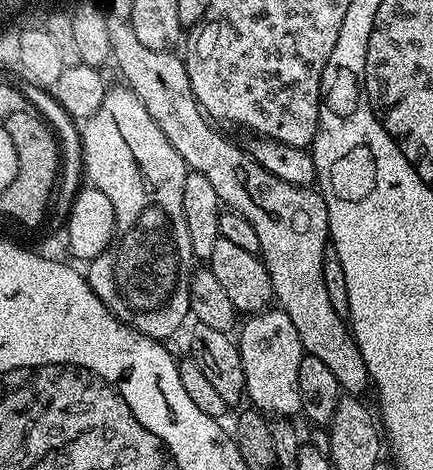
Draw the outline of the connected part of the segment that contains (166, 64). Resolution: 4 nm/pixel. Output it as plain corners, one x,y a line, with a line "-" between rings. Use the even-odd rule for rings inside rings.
114,19
108,21
108,33
110,47
112,48
111,60
120,68
123,84
142,99
142,107
150,111
150,119
162,127
162,135
170,139
170,147
182,155
182,159
188,164
189,170
194,173
206,175
206,180
214,187
221,206
227,207
231,212
242,215
254,232
258,234
259,256
268,269
270,283
272,284
272,296
278,302
279,308
290,315
294,328
298,330
298,339
302,339
302,347
305,354
319,361
326,367
330,367
334,379
338,379
341,390
348,395
363,394
364,388
369,388
370,378
366,359
362,359
362,351
358,351
356,340
352,337
351,328
345,320
330,307
330,295
326,292
326,283
322,279
322,255
329,245
328,236
328,212
324,197
312,187
291,185
266,171
252,158
251,152
239,149
228,137
219,133
217,126
211,120
206,119
206,114
196,101
194,91
190,87
190,75
184,66
183,56
175,52
162,49
151,49
138,40
134,35
134,27
127,20

